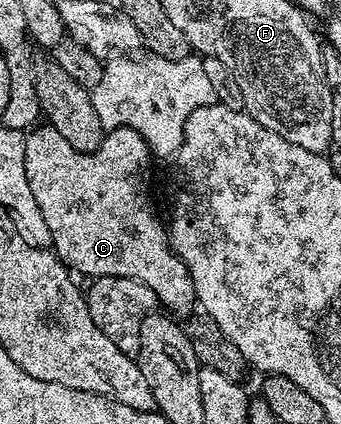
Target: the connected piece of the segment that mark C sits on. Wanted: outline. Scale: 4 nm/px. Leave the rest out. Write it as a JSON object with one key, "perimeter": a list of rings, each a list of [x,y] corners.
{"perimeter":[[[33,127],[24,138],[26,182],[30,182],[30,191],[34,194],[34,202],[38,202],[38,210],[42,210],[42,218],[46,218],[46,226],[50,226],[51,247],[56,257],[64,262],[65,268],[76,274],[81,272],[87,278],[121,276],[142,282],[154,290],[157,301],[163,307],[165,304],[173,317],[191,317],[198,301],[186,266],[172,262],[168,272],[163,272],[168,256],[170,260],[170,241],[165,225],[156,221],[156,212],[148,197],[150,153],[147,142],[133,129],[115,128],[105,135],[100,148],[93,153],[79,153],[54,128],[40,127]]]}

